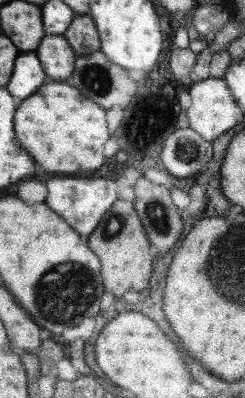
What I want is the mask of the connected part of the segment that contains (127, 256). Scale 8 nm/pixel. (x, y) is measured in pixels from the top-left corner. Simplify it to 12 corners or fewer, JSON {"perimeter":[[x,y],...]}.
{"perimeter":[[116,199],[88,237],[105,292],[140,293],[151,275],[148,233]]}

